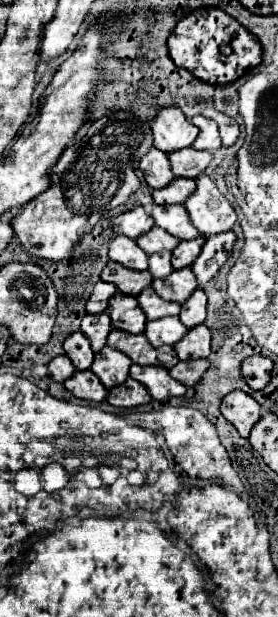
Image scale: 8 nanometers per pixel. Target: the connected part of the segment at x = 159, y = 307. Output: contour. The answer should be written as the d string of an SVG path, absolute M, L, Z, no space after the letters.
M151 286L143 288L143 292L137 296L137 302L141 306L141 310L145 312L147 320L159 320L159 318L165 318L165 316L173 316L173 314L179 314L181 306L177 302L167 302L167 300L161 300Z

